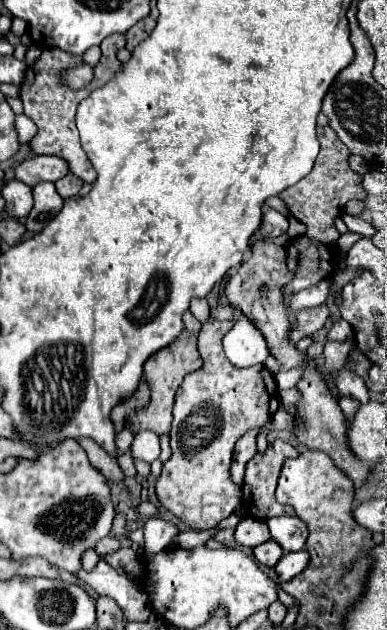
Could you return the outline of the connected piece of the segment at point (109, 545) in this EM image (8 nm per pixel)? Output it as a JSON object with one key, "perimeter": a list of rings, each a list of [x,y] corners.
{"perimeter":[[[105,536],[103,540],[99,540],[99,542],[95,544],[95,550],[97,550],[99,556],[103,556],[103,554],[109,554],[109,552],[117,550],[119,546],[121,546],[119,540],[115,540],[115,538],[111,538],[111,536]]]}

